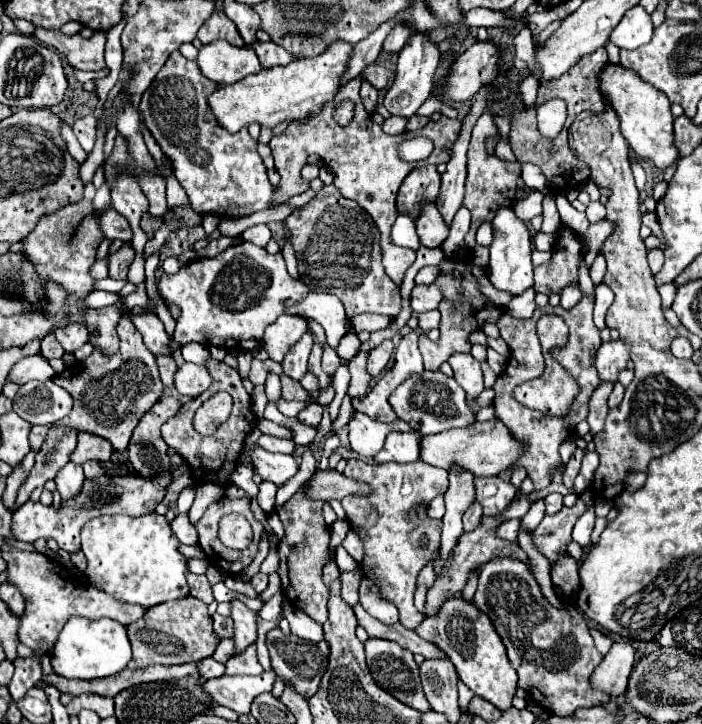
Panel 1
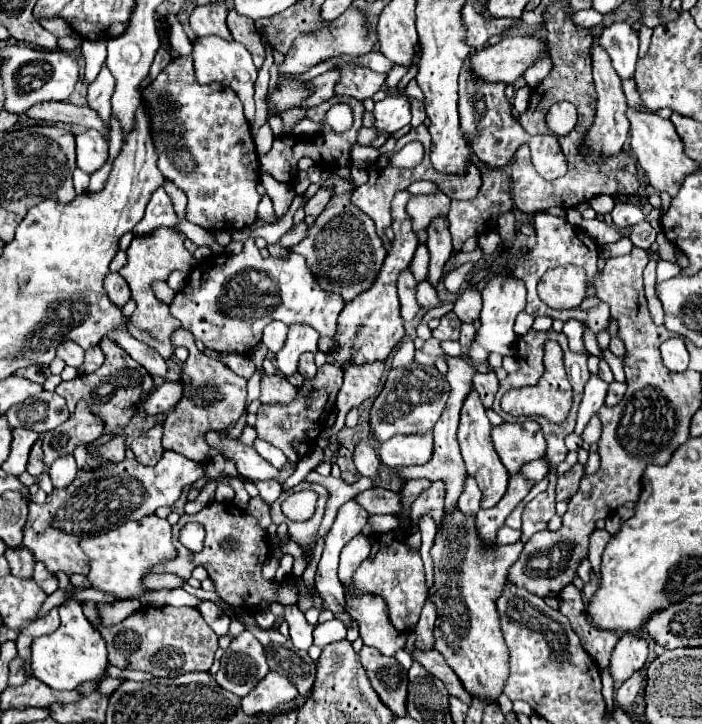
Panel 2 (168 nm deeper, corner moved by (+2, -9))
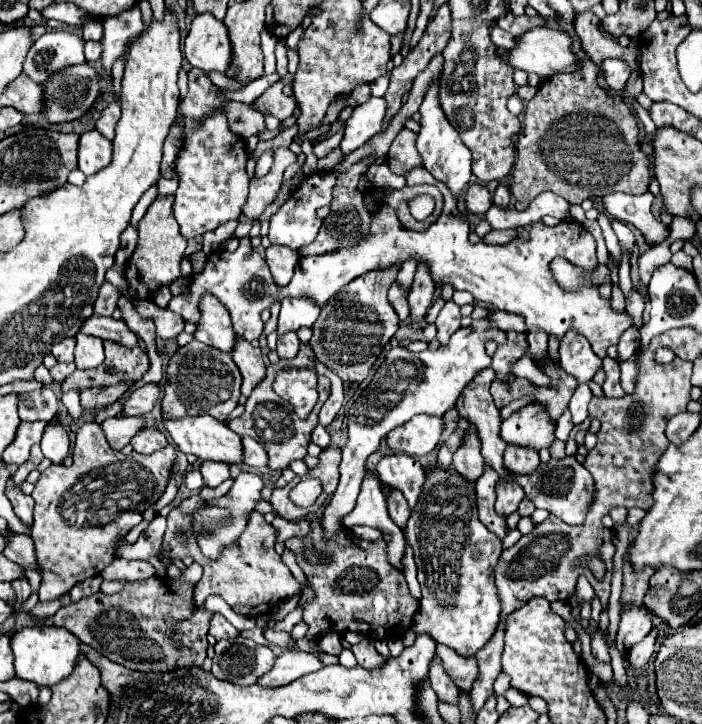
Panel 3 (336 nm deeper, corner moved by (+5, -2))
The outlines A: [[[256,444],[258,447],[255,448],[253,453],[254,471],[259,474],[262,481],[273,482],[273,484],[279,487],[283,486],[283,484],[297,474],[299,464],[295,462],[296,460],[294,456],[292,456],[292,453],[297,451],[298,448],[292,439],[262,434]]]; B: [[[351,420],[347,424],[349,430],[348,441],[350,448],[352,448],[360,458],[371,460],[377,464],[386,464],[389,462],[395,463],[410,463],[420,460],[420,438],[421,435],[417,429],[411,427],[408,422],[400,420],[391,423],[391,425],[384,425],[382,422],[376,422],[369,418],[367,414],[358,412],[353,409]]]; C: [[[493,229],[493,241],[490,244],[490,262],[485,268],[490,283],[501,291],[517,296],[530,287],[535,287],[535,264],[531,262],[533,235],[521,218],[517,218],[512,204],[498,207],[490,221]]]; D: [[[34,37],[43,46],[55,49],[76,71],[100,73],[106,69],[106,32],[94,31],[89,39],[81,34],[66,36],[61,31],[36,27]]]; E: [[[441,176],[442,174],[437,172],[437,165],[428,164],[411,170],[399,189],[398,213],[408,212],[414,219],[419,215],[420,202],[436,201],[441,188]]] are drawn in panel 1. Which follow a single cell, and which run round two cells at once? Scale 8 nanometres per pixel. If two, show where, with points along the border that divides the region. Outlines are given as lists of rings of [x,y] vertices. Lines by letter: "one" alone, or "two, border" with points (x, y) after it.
A: two, border (258, 447), (268, 451), (291, 455)
B: two, border (418, 433), (391, 431), (371, 460)
C: one
D: one
E: one

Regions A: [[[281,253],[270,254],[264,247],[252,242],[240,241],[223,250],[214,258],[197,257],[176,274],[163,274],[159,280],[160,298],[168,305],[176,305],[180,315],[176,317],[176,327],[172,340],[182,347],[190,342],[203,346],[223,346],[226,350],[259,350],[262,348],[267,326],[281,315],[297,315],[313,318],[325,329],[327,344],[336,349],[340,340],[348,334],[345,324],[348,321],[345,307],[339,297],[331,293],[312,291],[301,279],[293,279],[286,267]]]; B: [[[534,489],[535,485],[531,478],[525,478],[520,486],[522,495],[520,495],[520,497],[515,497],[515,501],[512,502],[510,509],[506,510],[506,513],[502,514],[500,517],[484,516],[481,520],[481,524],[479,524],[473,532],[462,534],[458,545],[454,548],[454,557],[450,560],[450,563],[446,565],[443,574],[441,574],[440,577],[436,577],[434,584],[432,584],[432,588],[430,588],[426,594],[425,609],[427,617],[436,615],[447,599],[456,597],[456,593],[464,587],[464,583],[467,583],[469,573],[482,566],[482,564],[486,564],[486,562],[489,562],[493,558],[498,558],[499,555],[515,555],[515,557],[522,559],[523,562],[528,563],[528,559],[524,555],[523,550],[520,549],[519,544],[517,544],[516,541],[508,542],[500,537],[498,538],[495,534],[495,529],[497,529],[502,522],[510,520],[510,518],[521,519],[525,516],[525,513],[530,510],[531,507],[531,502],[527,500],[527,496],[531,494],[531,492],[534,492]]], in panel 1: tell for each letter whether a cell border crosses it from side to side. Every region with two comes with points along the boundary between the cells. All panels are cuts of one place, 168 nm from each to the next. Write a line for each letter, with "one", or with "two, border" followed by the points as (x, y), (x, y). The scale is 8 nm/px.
A: one
B: one

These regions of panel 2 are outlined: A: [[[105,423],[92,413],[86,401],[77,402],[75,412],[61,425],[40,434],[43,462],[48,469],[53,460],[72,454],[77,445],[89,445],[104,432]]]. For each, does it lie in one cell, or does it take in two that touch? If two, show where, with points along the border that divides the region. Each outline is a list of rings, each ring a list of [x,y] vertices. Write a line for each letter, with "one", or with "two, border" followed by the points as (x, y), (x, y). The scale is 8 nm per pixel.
A: one

